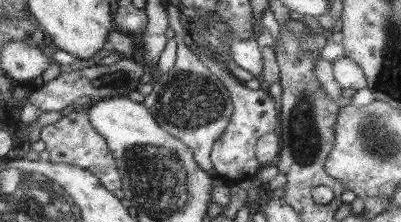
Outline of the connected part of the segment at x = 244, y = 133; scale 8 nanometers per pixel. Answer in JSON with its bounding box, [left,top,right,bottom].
[192,48,277,183]

